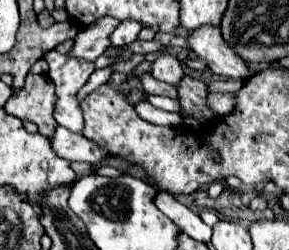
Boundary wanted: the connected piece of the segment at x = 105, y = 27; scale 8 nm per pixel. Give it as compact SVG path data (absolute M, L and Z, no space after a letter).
M100 18L96 26L78 32L74 38L72 50L66 54L70 58L84 58L86 62L94 62L108 46L110 46L110 32L118 26L116 18Z

